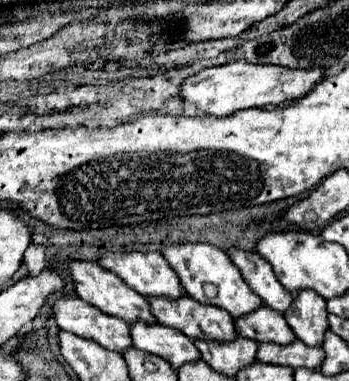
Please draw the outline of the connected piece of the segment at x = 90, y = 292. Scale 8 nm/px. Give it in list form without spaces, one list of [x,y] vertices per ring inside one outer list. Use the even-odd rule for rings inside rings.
[[[71,262],[69,270],[71,270],[71,276],[75,280],[77,296],[83,298],[85,302],[89,302],[91,306],[99,308],[101,312],[105,312],[109,316],[125,320],[127,324],[135,324],[135,322],[155,324],[155,316],[151,314],[149,300],[143,300],[143,296],[139,296],[139,292],[135,292],[133,288],[127,288],[127,284],[123,284],[119,280],[119,276],[107,272],[97,262]]]

